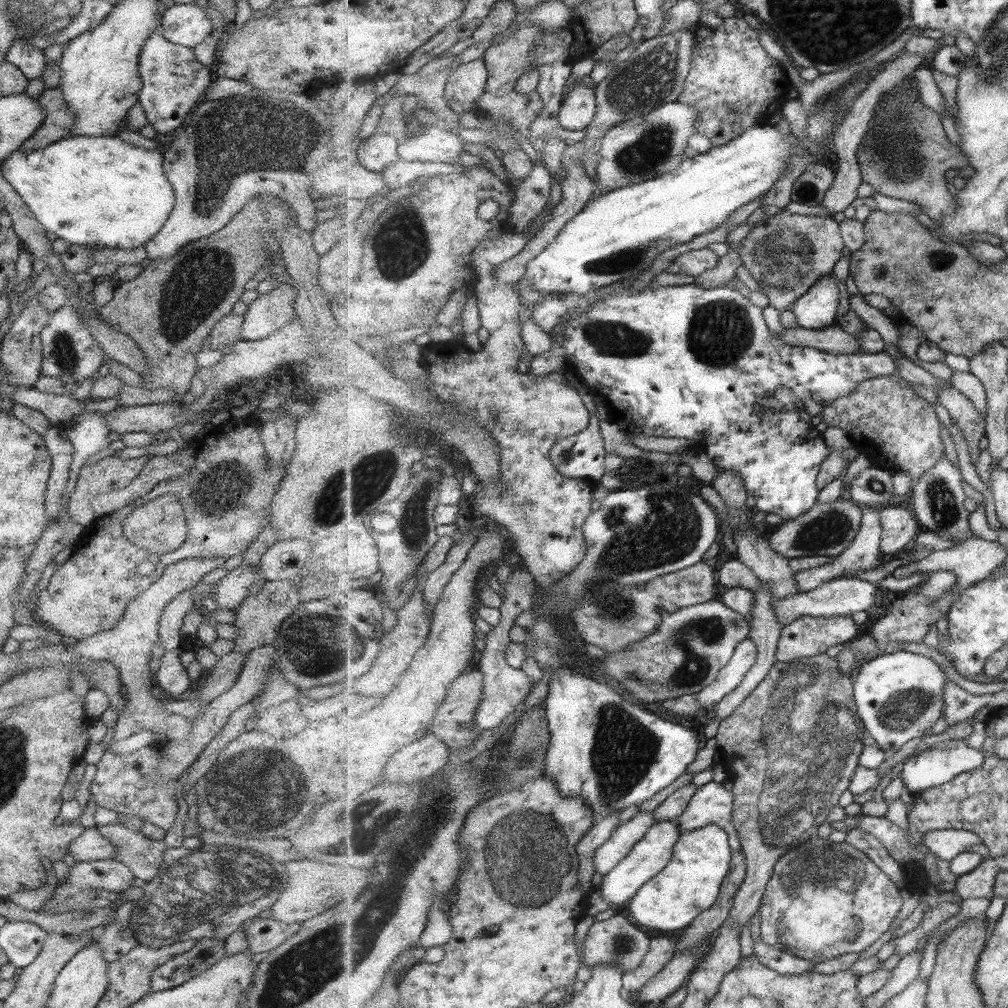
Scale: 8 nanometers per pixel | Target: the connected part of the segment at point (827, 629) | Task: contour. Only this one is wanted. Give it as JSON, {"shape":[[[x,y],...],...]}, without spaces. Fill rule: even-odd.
{"shape":[[[834,616],[833,618],[803,617],[793,624],[786,625],[780,641],[778,658],[790,662],[806,657],[826,654],[832,646],[858,639],[864,633],[863,626],[856,624],[852,616]]]}

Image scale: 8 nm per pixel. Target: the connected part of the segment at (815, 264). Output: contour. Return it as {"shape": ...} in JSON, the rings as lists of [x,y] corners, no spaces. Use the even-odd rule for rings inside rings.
{"shape":[[[786,208],[778,212],[770,219],[759,221],[749,233],[739,243],[730,244],[730,248],[742,250],[744,267],[747,267],[751,274],[762,286],[763,292],[769,297],[770,304],[778,310],[785,311],[788,306],[792,306],[806,296],[816,282],[824,276],[834,276],[836,264],[844,256],[845,240],[842,234],[841,222],[836,222],[834,217],[822,215],[799,215]]]}

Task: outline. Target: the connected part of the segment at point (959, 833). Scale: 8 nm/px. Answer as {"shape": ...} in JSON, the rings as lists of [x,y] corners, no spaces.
{"shape":[[[949,829],[934,830],[925,837],[925,844],[940,859],[951,863],[959,858],[962,852],[968,851],[973,846],[985,844],[984,838],[970,830]]]}

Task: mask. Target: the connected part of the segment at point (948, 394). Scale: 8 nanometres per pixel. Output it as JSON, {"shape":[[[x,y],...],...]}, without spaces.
{"shape":[[[955,388],[938,391],[940,403],[951,412],[951,417],[963,431],[969,445],[972,462],[978,464],[982,456],[980,442],[987,436],[989,422],[976,404],[966,394]]]}

